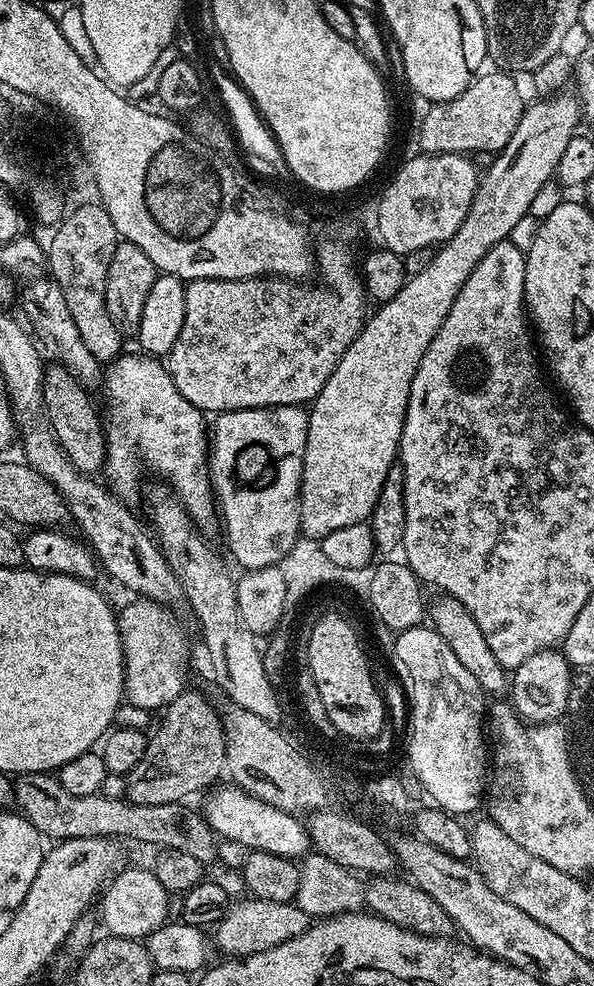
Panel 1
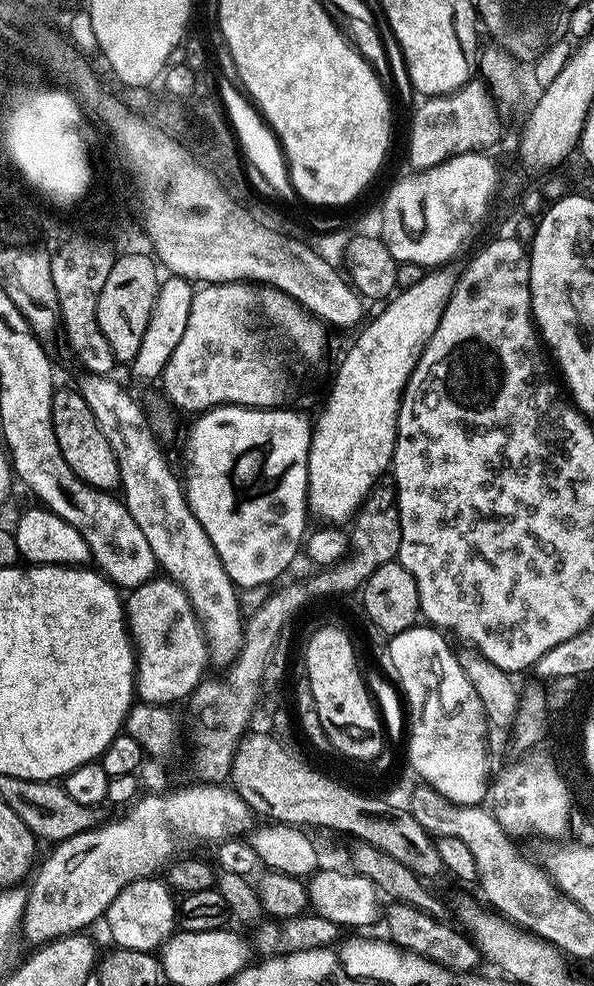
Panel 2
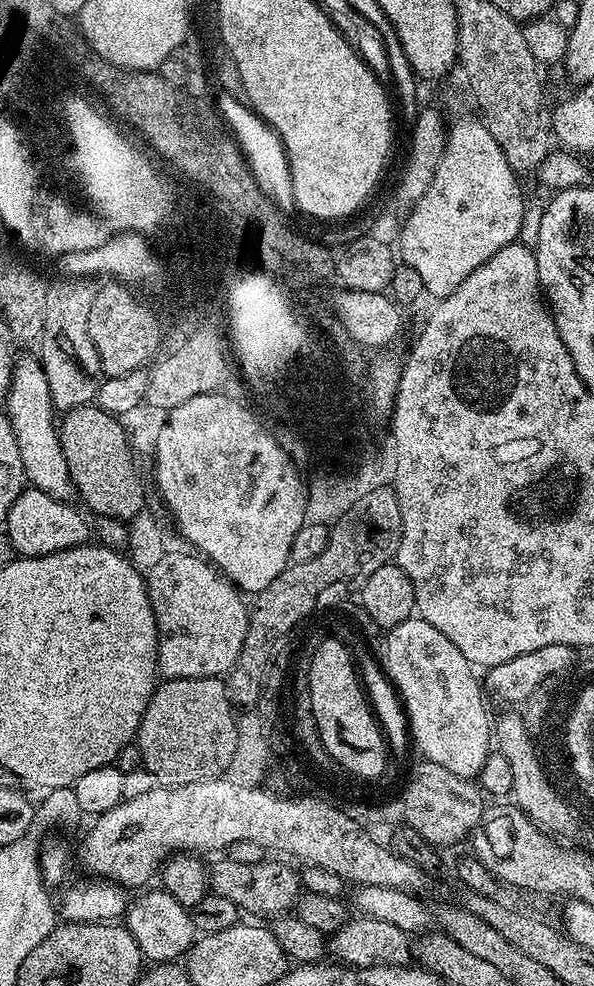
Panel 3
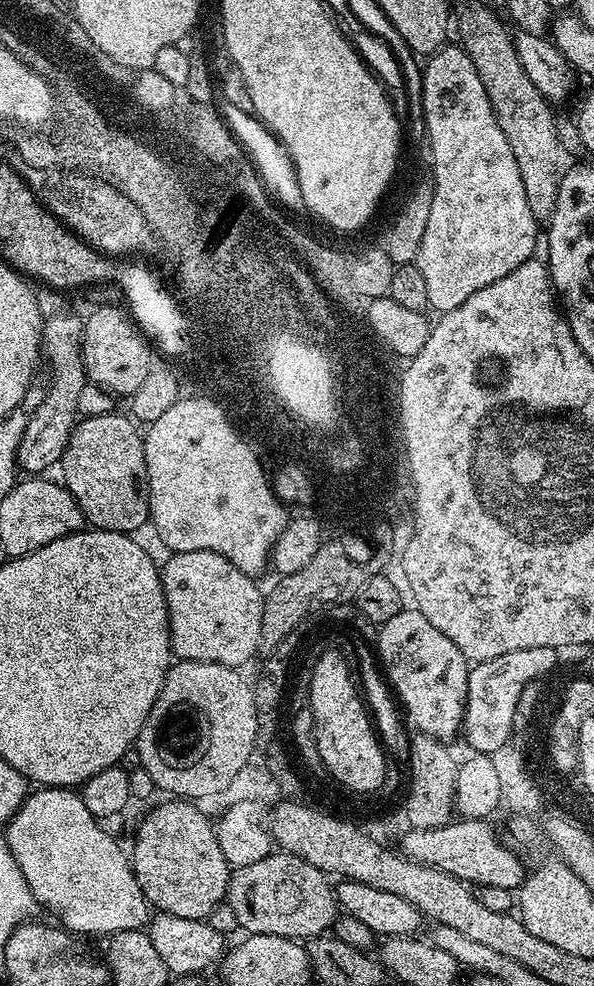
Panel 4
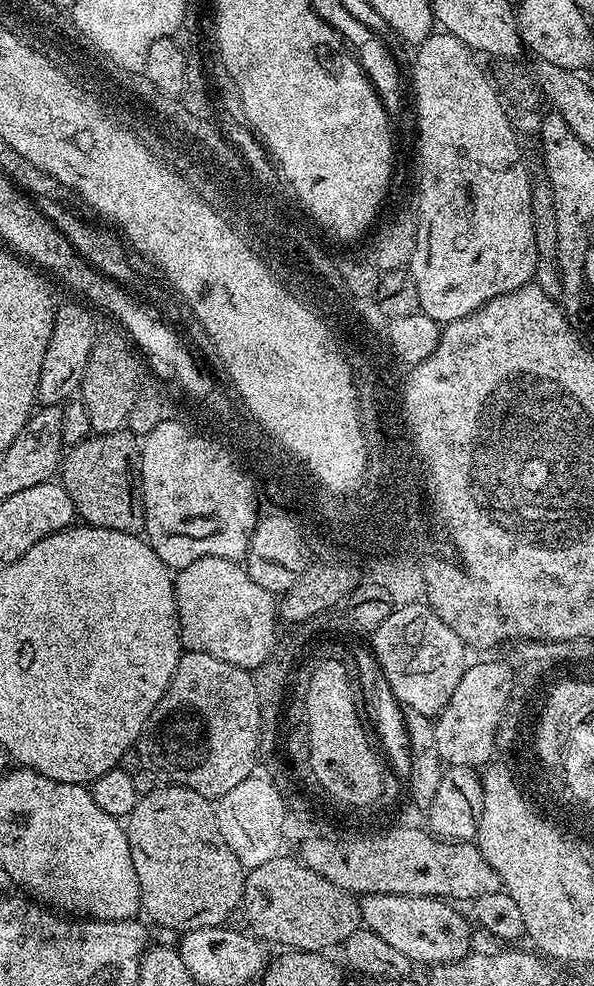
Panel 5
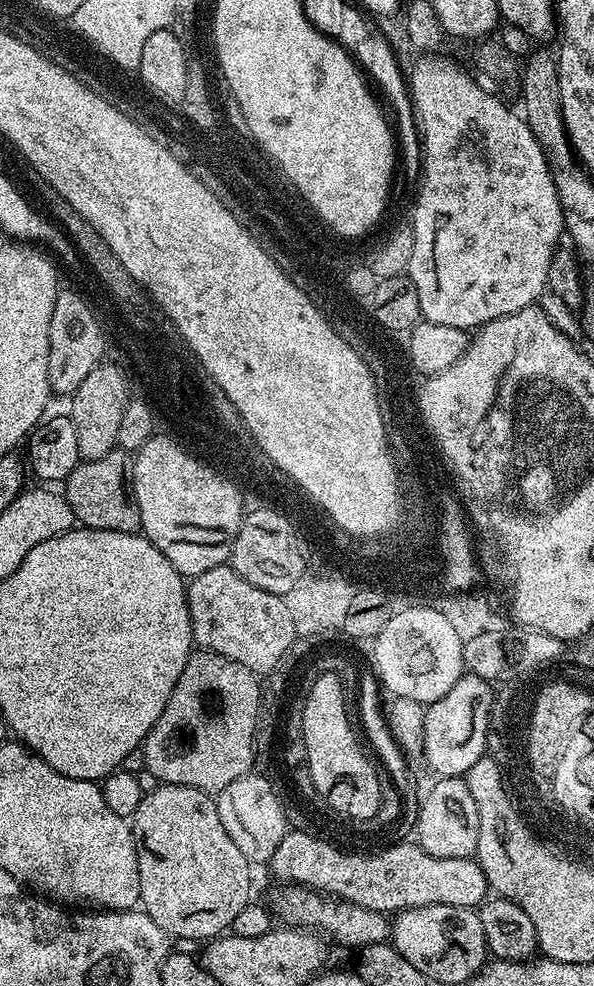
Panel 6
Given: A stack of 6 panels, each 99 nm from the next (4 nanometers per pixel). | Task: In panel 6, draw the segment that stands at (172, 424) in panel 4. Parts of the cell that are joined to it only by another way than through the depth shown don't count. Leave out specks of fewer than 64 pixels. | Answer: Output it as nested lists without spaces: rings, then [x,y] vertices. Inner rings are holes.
[[[153,434],[144,445],[141,446],[140,451],[135,453],[132,460],[132,475],[130,477],[132,482],[132,494],[136,497],[138,502],[138,510],[140,511],[140,527],[143,535],[151,542],[163,556],[180,571],[180,575],[185,578],[191,578],[202,574],[206,570],[210,570],[214,566],[225,563],[230,556],[230,548],[233,538],[238,534],[240,529],[240,523],[244,521],[244,504],[241,496],[241,490],[237,487],[232,480],[226,476],[217,478],[212,475],[212,472],[205,471],[205,468],[201,468],[198,464],[192,463],[187,456],[180,455],[180,451],[177,448],[173,448],[172,444],[169,444],[168,440],[165,440],[160,434]]]

